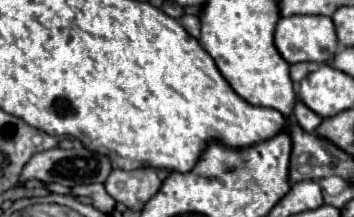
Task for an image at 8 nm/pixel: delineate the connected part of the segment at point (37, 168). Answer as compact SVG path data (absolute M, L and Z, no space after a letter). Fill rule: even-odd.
M77 145L73 149L49 149L49 151L41 151L37 155L33 155L33 159L29 159L29 163L23 167L17 185L23 185L25 181L37 179L41 183L61 183L67 187L75 187L75 185L87 185L87 183L105 183L105 179L109 177L113 165L111 161L95 151L87 151L83 145Z

